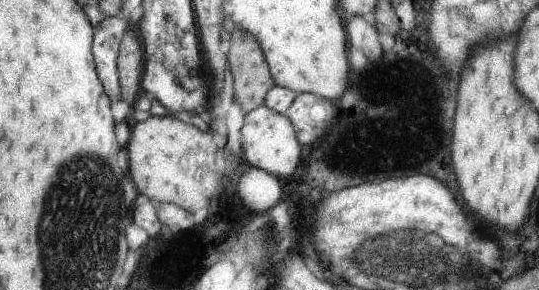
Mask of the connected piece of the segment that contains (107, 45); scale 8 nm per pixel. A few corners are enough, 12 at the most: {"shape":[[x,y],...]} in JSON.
{"shape":[[130,22],[94,28],[92,57],[104,92],[121,100],[118,47]]}

